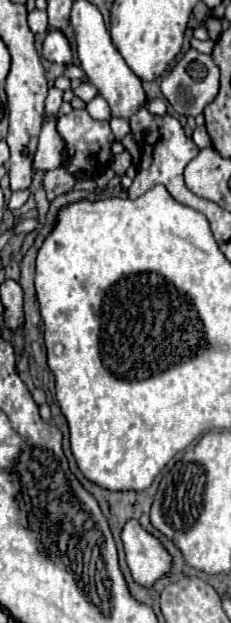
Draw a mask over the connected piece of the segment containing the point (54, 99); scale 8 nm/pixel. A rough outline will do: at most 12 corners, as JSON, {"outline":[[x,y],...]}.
{"outline":[[49,89],[45,99],[45,121],[57,115],[63,91]]}

